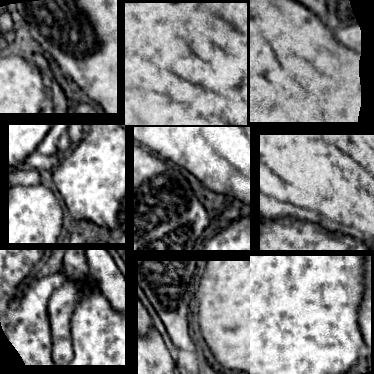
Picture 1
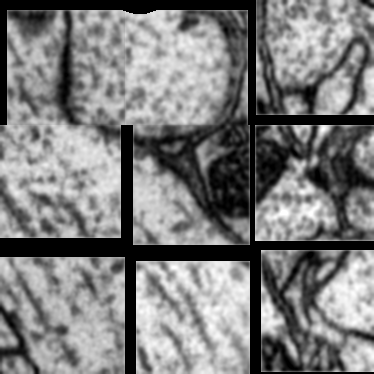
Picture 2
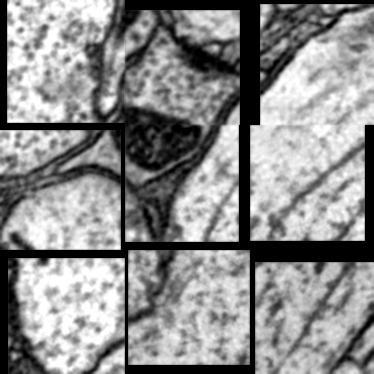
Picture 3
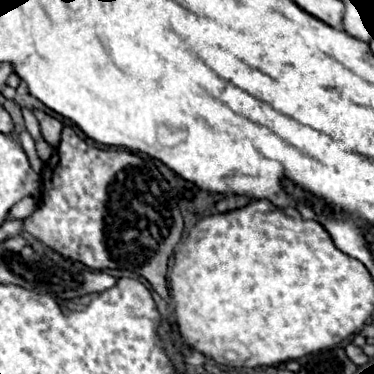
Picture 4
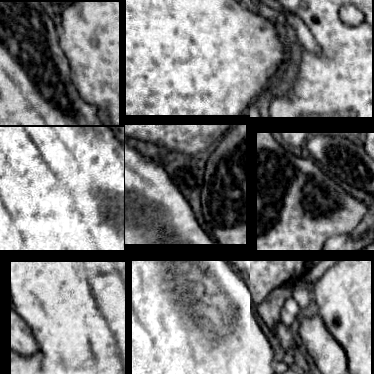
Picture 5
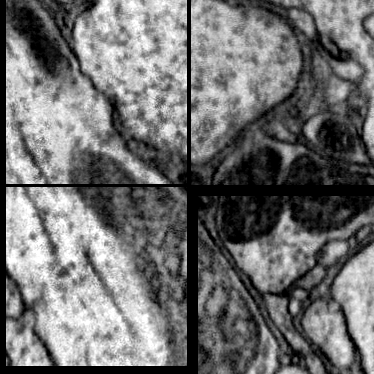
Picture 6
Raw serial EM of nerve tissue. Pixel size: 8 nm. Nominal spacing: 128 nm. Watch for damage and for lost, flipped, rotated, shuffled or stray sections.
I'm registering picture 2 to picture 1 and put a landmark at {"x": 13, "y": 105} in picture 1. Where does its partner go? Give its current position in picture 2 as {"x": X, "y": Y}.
{"x": 337, "y": 299}

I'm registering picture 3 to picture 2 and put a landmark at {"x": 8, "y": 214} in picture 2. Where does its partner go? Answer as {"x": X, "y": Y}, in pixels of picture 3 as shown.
{"x": 293, "y": 346}

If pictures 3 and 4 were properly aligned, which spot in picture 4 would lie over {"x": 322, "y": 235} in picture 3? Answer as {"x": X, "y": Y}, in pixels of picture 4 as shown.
{"x": 230, "y": 37}

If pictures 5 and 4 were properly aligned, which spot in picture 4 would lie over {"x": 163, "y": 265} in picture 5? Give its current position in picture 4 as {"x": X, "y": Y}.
{"x": 184, "y": 113}

